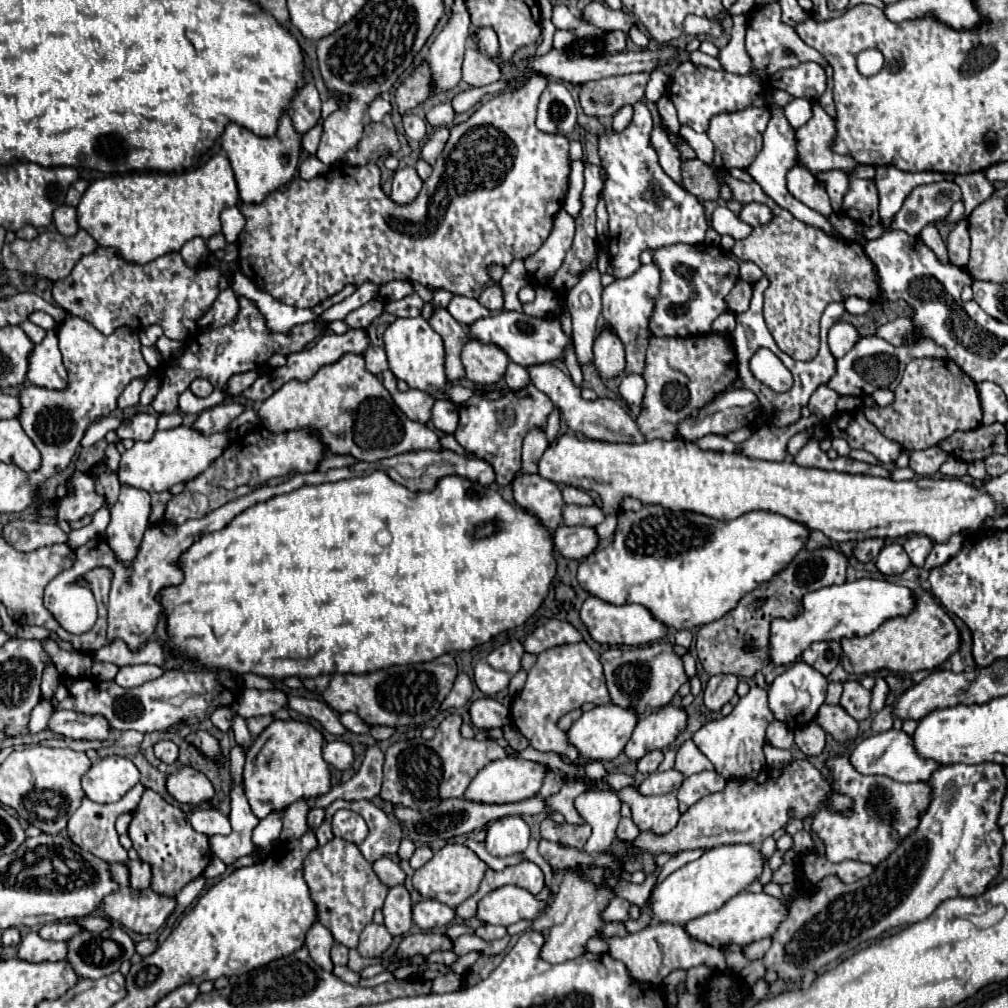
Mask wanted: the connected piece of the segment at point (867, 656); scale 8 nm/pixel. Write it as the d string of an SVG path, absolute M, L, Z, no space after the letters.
M928 592L916 596L916 610L880 624L872 634L860 638L842 638L842 664L848 674L872 674L876 670L918 672L934 670L944 664L960 646L958 628L952 618L938 606Z

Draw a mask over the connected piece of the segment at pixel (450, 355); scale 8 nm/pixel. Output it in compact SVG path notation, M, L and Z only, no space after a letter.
M438 308L428 324L442 336L444 346L446 346L446 376L448 380L458 380L464 378L464 366L460 362L460 350L468 342L470 334L468 328L458 324L446 308Z

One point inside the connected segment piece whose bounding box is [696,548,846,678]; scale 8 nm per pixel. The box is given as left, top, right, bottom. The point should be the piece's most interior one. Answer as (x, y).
(737, 644)

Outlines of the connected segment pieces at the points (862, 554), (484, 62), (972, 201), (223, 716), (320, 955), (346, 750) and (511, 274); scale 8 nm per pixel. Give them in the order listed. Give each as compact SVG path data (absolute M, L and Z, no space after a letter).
M868 538L868 540L862 540L856 544L854 548L854 558L858 562L870 562L870 560L876 560L876 556L880 554L884 546L884 540L882 538Z
M468 48L462 64L462 80L468 86L484 86L500 80L500 68L484 54L476 52L474 48Z
M984 172L954 176L954 182L962 190L962 202L964 202L966 214L970 214L980 202L990 198L992 192L994 192L994 184L984 176Z
M216 708L214 710L214 714L210 716L210 720L212 720L212 724L216 726L216 728L220 728L220 730L224 730L224 732L228 732L230 730L230 726L232 726L232 718L234 718L234 710L232 708Z
M316 922L308 934L306 934L306 948L310 952L310 956L314 958L314 962L318 962L318 966L322 966L324 970L332 970L334 964L330 960L330 948L334 944L334 938L330 934L328 928L324 928L320 922Z
M340 740L340 742L328 742L328 744L324 744L322 756L324 756L324 760L326 760L330 766L334 766L334 768L338 768L338 770L346 770L346 768L350 768L352 762L354 762L352 746L346 744L346 742L342 742L342 740Z
M518 260L518 262L512 262L504 276L502 276L502 288L504 288L504 310L516 310L516 312L522 312L522 304L518 300L518 290L522 286L528 286L530 284L530 276L526 274L526 268L524 268L524 262Z

